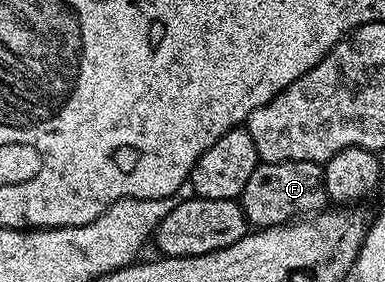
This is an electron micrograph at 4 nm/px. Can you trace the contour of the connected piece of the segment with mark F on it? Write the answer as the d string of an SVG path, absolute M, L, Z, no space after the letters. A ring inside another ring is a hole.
M273 162L259 163L253 170L249 182L245 182L245 190L241 197L243 212L247 215L248 225L256 229L272 228L278 224L289 224L315 213L324 211L329 201L325 190L323 165L313 162Z

